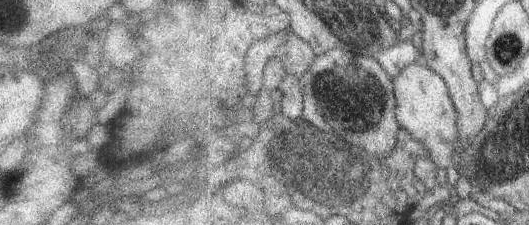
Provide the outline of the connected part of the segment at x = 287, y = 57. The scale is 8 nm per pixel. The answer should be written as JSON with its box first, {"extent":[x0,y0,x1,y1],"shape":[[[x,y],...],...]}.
{"extent":[277,35,318,78],"shape":[[[299,35],[293,36],[279,49],[277,58],[281,59],[287,67],[288,74],[303,78],[314,66],[318,58],[315,47]]]}

